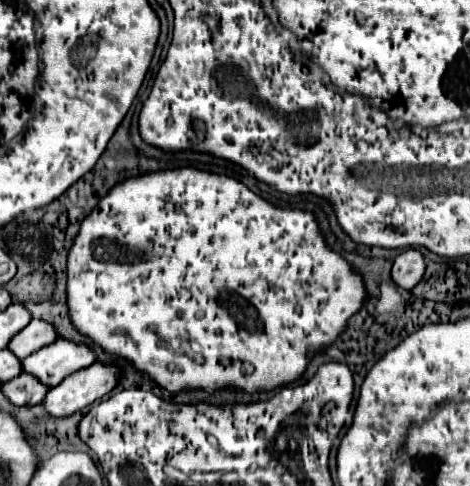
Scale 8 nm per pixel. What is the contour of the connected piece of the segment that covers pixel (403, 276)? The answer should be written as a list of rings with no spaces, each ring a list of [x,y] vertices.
[[[409,248],[405,252],[401,252],[395,262],[393,262],[393,270],[391,270],[391,276],[393,280],[405,288],[405,290],[411,290],[413,286],[417,286],[425,274],[425,258],[419,250],[415,248]]]

